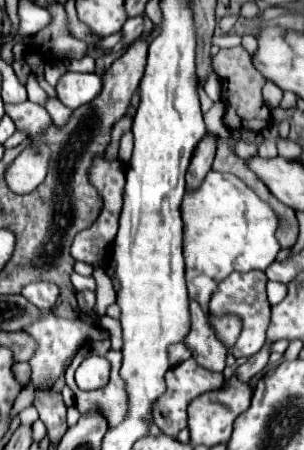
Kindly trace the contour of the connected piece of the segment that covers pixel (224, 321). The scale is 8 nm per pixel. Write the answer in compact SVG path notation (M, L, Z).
M209 314L209 322L211 328L217 330L217 338L231 348L237 340L237 334L241 332L241 320L237 320L237 316L213 316Z

